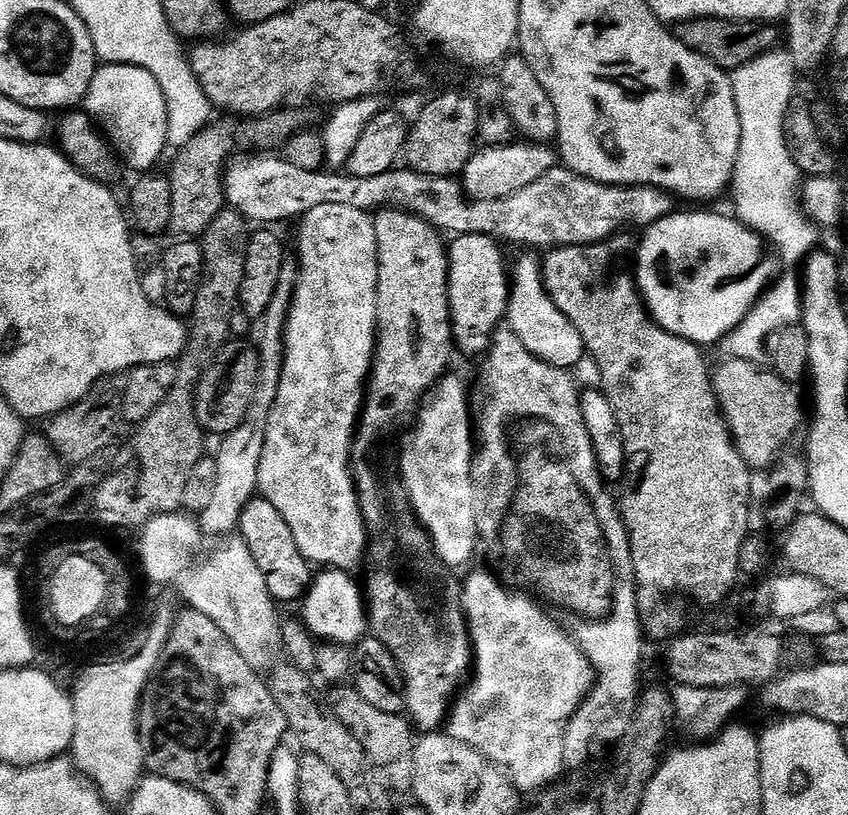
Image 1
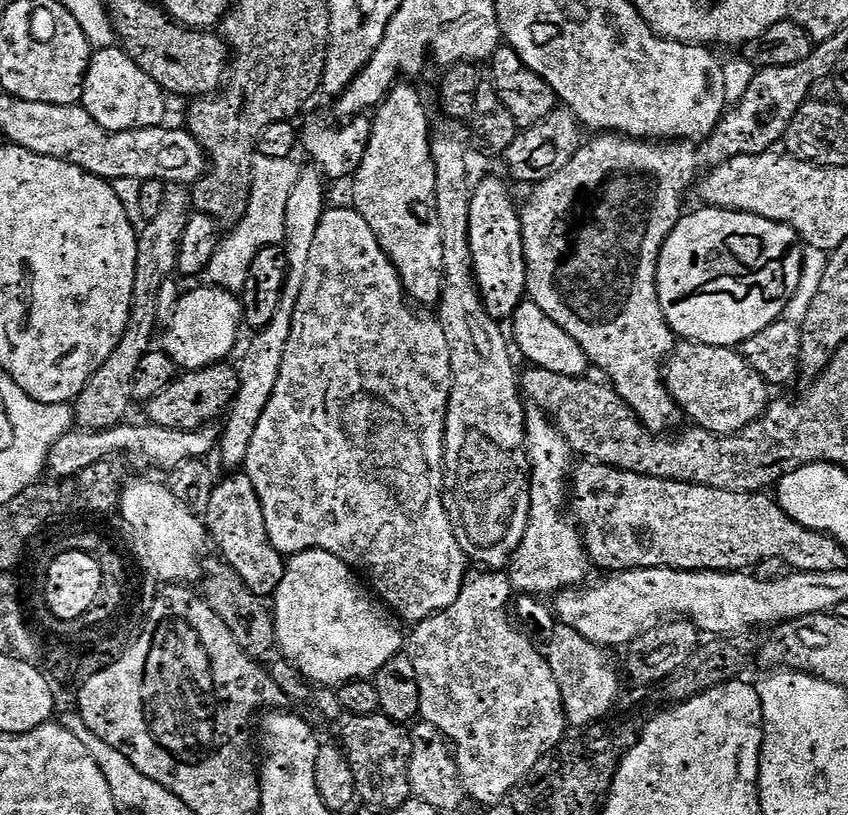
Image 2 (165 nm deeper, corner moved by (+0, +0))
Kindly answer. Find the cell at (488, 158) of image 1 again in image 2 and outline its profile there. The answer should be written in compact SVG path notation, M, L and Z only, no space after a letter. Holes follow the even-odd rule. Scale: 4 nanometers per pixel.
M563 106L553 108L546 118L517 131L514 142L510 142L502 157L502 163L508 167L507 175L520 184L535 186L550 178L550 174L558 174L558 170L562 170L562 166L566 166L566 162L570 162L570 158L574 158L580 149L580 132L582 133L582 125L570 109Z

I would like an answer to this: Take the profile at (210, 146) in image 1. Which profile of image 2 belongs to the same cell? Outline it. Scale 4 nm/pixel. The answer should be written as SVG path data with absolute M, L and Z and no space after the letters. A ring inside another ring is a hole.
M169 184L164 189L162 210L139 229L136 241L138 258L134 294L128 326L114 354L110 354L110 358L102 362L102 366L93 374L90 382L74 401L74 420L81 429L101 432L107 428L116 428L129 419L128 411L134 407L134 373L138 371L138 362L142 362L142 358L146 358L146 354L153 351L152 335L158 331L158 293L162 290L162 282L173 279L177 271L176 263L178 250L182 246L182 234L186 234L186 222L193 211L191 191L183 184Z

